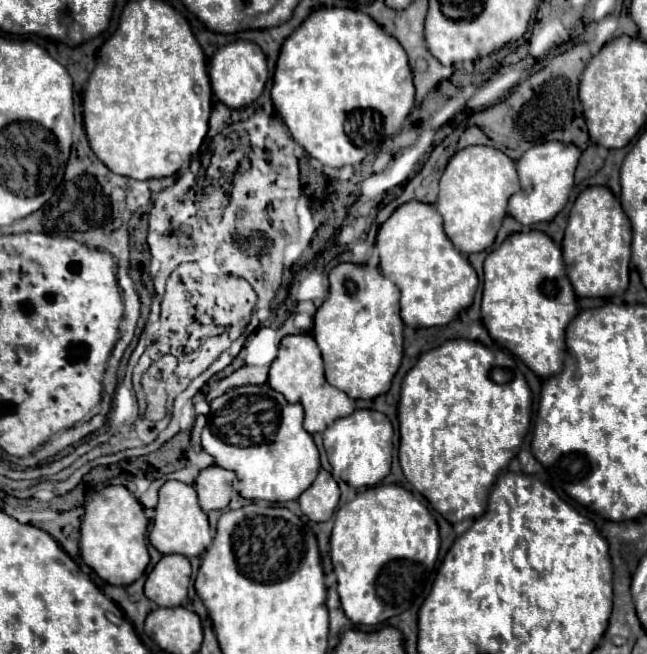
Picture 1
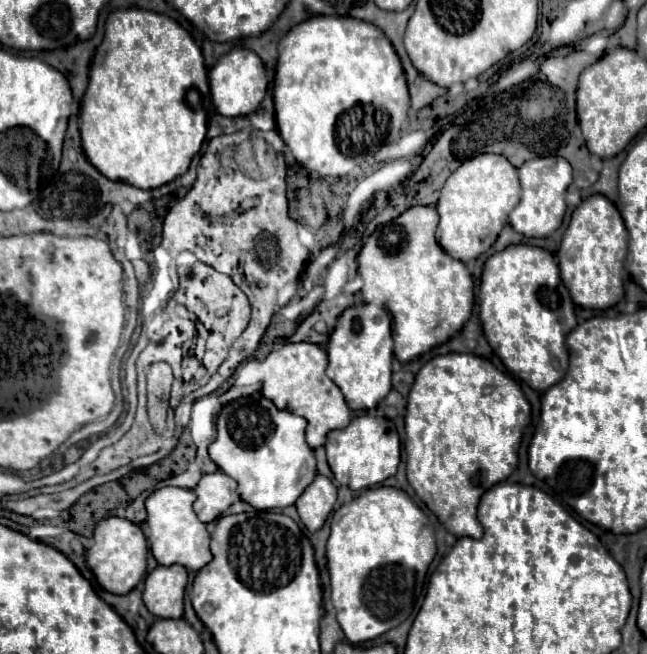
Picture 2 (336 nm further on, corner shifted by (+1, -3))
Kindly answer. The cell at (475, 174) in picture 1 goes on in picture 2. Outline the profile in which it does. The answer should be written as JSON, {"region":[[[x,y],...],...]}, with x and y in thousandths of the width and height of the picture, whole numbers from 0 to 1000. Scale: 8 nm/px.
{"region":[[[737,237],[719,246],[706,261],[697,265],[682,289],[675,310],[679,347],[675,369],[700,393],[716,402],[740,393],[753,384],[774,350],[784,344],[787,323],[802,310],[805,283],[799,258],[777,237]]]}

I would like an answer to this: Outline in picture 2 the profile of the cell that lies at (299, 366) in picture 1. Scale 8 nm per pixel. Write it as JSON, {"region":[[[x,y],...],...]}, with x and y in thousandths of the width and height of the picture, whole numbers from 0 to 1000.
{"region":[[[440,524],[410,546],[406,604],[419,610],[431,625],[471,638],[478,644],[474,677],[481,687],[499,680],[502,665],[509,659],[530,656],[533,650],[539,650],[546,635],[530,610],[530,601],[512,580],[505,580],[502,564],[505,564],[505,540],[496,528]]]}

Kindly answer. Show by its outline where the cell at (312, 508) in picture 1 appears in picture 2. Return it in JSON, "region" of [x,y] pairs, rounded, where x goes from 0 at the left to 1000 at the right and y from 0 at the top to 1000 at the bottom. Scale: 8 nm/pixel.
{"region":[[[490,726],[487,735],[465,754],[456,775],[468,803],[481,815],[487,815],[505,797],[509,784],[515,781],[518,766],[521,766],[521,748],[512,739],[512,732]]]}

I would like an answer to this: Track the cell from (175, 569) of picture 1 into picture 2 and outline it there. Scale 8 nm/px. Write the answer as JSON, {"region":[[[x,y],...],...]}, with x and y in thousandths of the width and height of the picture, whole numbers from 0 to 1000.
{"region":[[[243,864],[224,885],[221,922],[240,943],[283,943],[283,913],[289,894],[289,870],[283,864]]]}

